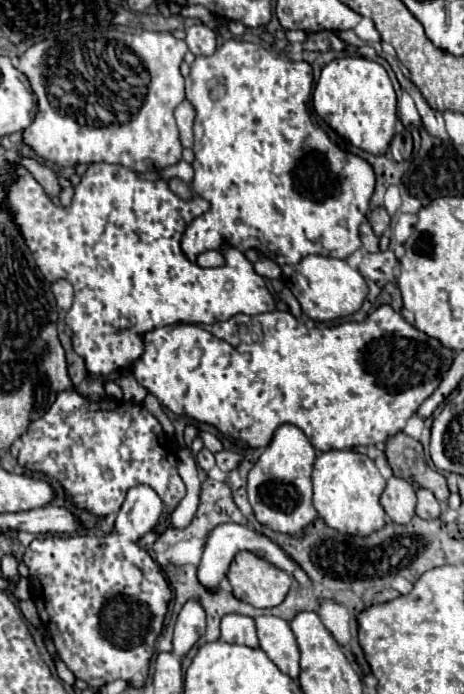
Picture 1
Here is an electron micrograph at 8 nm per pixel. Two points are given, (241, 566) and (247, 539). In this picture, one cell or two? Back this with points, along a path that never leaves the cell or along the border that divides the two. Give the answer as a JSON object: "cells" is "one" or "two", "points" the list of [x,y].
{"cells":"two","points":[[227,578],[232,559],[243,550],[251,551],[254,555],[258,555],[258,557],[281,569]]}

